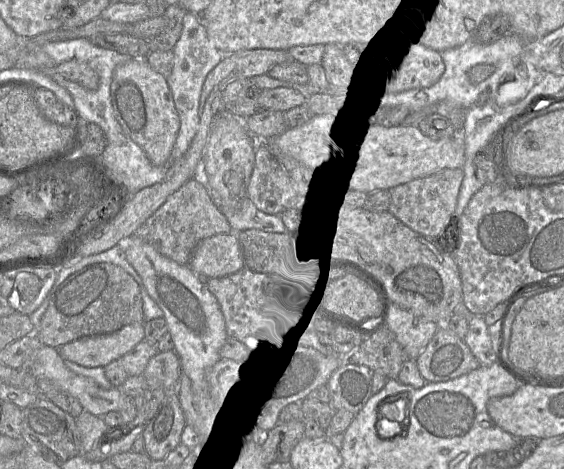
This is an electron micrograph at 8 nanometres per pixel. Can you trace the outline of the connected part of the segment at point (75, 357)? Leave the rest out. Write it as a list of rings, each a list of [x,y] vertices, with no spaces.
[[[133,323],[108,334],[82,337],[61,346],[58,351],[62,358],[78,365],[88,368],[105,367],[143,340],[144,323]]]

